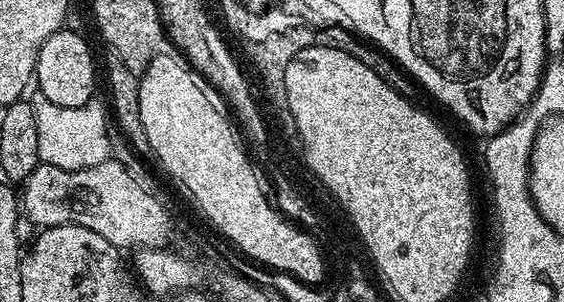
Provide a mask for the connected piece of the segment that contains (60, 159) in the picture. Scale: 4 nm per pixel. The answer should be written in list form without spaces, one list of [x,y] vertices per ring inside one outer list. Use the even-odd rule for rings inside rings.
[[[40,92],[32,95],[33,115],[35,116],[35,124],[39,132],[39,156],[41,162],[55,165],[56,168],[69,170],[79,170],[91,168],[93,165],[103,164],[111,158],[109,152],[109,126],[111,130],[111,118],[107,113],[107,106],[98,100],[90,100],[87,104],[83,104],[79,108],[63,108],[59,104],[51,104],[51,100],[47,100]]]

